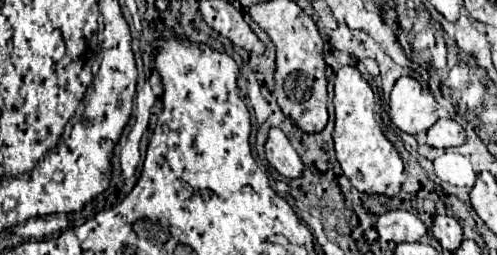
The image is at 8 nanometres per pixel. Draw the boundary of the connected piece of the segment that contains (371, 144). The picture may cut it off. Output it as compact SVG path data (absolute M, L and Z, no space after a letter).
M343 67L337 71L333 103L335 103L335 131L333 131L335 153L351 185L357 191L369 195L371 193L387 197L399 195L399 189L405 181L403 161L375 121L375 93L371 85L361 77L357 67Z

